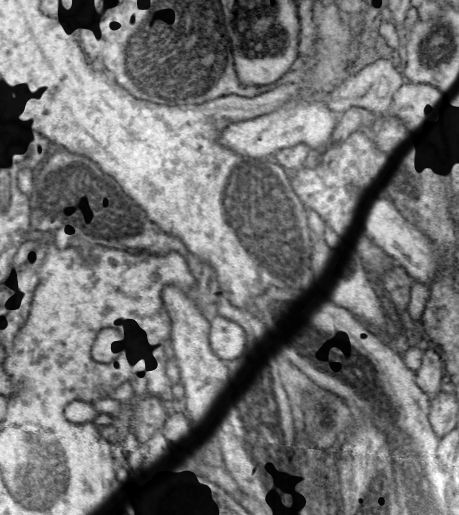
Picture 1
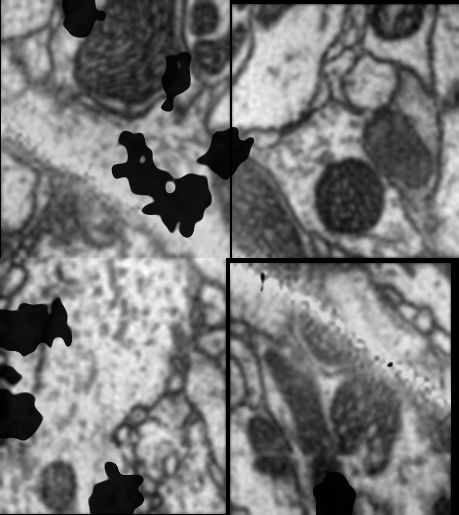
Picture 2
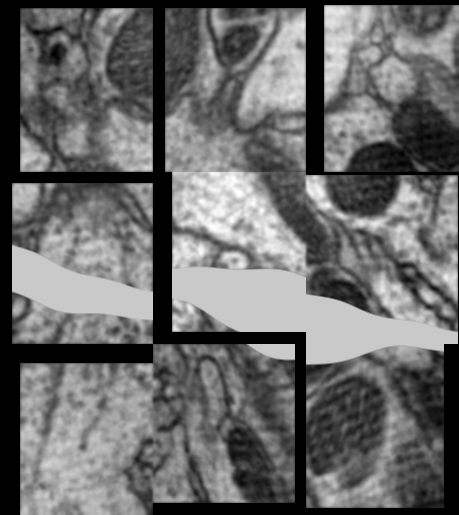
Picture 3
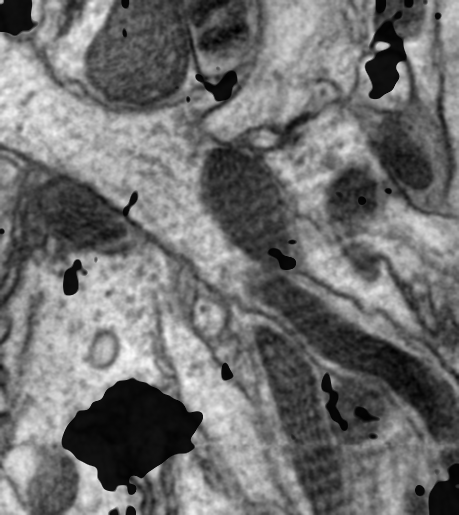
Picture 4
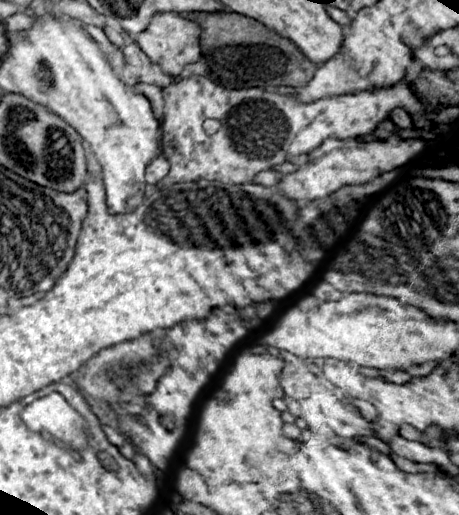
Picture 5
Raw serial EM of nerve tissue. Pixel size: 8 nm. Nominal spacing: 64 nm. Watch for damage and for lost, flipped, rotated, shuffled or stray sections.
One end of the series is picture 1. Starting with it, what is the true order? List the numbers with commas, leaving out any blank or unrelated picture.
1, 4, 5, 2, 3

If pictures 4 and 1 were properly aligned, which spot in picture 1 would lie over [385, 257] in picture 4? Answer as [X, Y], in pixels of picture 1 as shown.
[364, 260]

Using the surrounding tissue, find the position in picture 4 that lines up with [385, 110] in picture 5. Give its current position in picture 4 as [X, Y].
[439, 291]

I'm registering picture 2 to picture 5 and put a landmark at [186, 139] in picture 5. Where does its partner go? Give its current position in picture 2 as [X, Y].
[302, 146]

